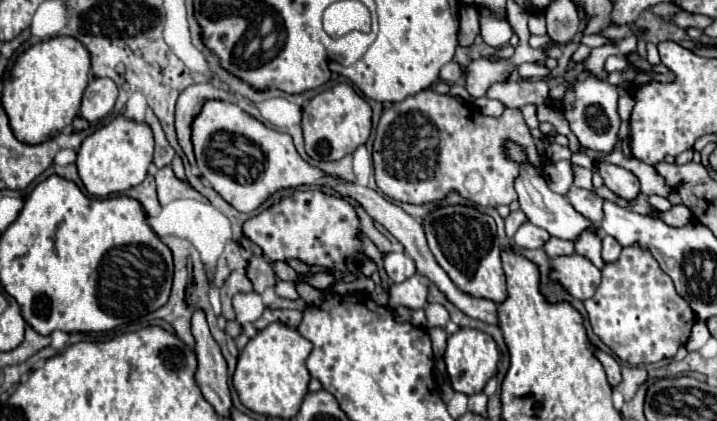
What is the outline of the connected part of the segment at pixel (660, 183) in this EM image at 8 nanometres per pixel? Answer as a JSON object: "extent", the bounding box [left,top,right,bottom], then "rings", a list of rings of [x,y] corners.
{"extent":[598,150,668,196],"rings":[[[614,150],[602,158],[598,158],[600,162],[608,162],[608,164],[616,164],[616,166],[622,166],[626,170],[630,170],[634,176],[638,176],[640,180],[640,190],[642,194],[658,194],[658,196],[668,196],[668,186],[664,184],[664,178],[660,174],[656,174],[656,170],[652,166],[648,166],[646,162],[640,162],[636,158],[624,158],[622,152]]]}

